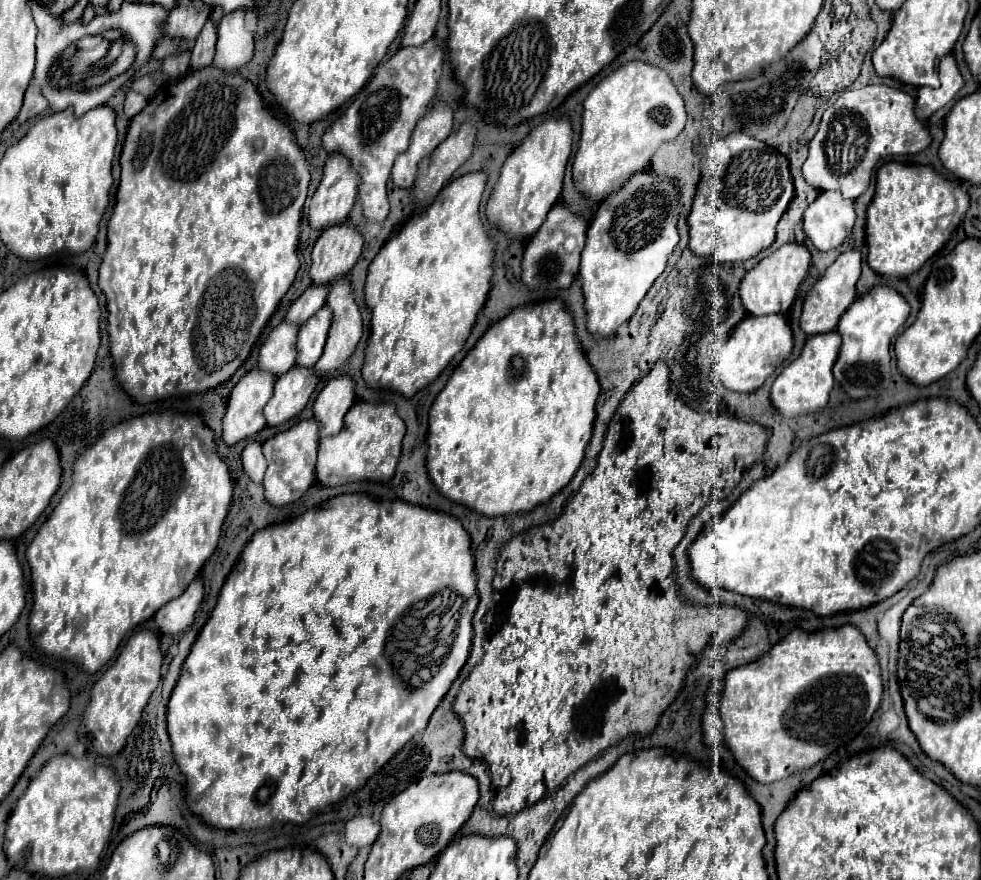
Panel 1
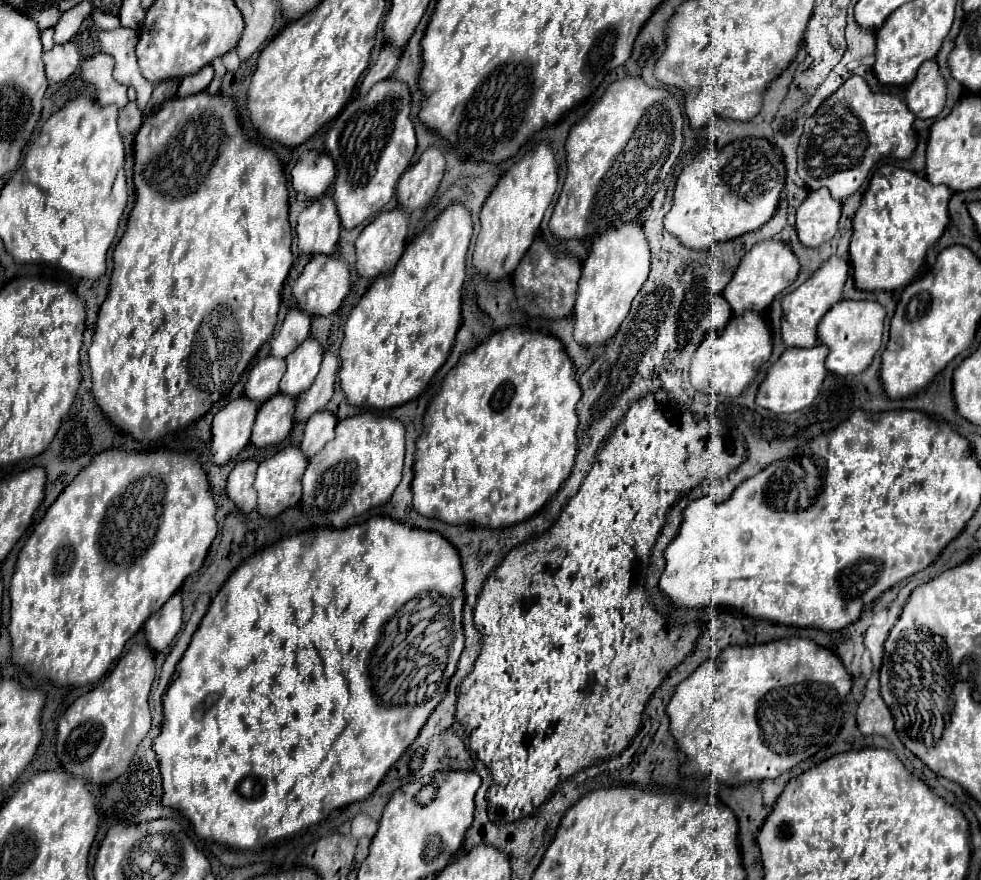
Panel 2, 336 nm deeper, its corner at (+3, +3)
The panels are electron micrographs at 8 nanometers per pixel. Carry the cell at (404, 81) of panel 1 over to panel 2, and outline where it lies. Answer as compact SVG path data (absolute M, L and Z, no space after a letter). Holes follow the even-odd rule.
M385 79L367 97L351 101L331 123L325 135L327 153L337 165L333 199L345 229L353 229L365 219L373 219L393 197L395 185L411 165L415 153L415 129L409 119L411 95L405 83Z

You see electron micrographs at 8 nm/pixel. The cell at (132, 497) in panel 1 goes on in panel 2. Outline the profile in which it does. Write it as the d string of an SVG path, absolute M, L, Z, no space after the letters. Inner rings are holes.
M107 449L91 459L91 463L63 489L57 501L47 509L43 521L33 529L25 547L19 553L15 573L11 579L11 661L21 667L27 675L53 681L55 685L87 685L101 679L113 661L123 653L125 643L141 629L145 619L161 609L161 605L183 585L183 581L201 569L203 559L217 535L215 521L215 501L209 493L209 483L205 471L201 469L197 455L193 453L175 453L175 451L149 451L149 453L133 453L123 449Z

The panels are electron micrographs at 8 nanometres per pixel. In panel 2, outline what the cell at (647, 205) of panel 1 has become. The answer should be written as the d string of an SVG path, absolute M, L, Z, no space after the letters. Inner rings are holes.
M637 221L625 223L615 231L609 229L593 241L591 253L583 263L583 273L579 279L577 301L573 311L573 337L579 345L597 347L617 333L619 325L631 309L633 297L639 293L649 275L649 259L649 243Z

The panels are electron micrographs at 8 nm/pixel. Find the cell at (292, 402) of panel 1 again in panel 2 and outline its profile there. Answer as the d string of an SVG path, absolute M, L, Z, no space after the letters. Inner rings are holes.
M277 393L269 401L265 401L259 407L251 443L259 449L269 445L279 445L293 427L293 411L295 411L295 399L283 393Z

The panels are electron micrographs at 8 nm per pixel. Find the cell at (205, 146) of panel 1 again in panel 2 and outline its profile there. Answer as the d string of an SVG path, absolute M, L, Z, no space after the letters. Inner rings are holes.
M201 91L185 99L173 97L153 117L149 115L143 121L135 137L135 189L135 207L129 215L127 229L113 251L115 267L111 275L111 287L107 299L99 309L93 343L89 347L89 367L93 379L91 393L101 411L119 431L133 435L137 441L155 441L165 437L167 433L173 433L181 427L189 427L191 423L201 419L221 397L225 397L231 391L231 387L239 381L241 373L247 369L249 361L257 355L259 347L271 337L277 321L277 311L281 305L281 287L293 263L293 237L287 219L287 179L277 161L277 155L273 151L265 151L261 145L249 141L243 135L233 101L223 95L209 95L207 91Z

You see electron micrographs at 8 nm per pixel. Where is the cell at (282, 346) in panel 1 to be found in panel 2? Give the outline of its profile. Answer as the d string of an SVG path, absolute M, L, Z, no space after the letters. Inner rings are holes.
M265 357L253 365L249 371L249 381L245 385L245 397L257 403L265 403L269 397L279 393L279 381L285 373L285 359Z

